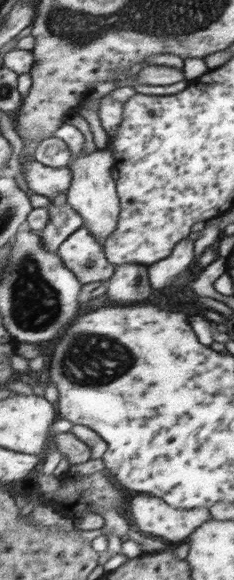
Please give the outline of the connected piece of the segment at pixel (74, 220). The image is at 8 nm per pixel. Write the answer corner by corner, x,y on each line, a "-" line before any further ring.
33,192
29,198
33,208
45,208
50,212
50,222
41,235
42,243
48,251
57,253
76,231
85,226
84,219
70,204
66,203
58,207
49,197

